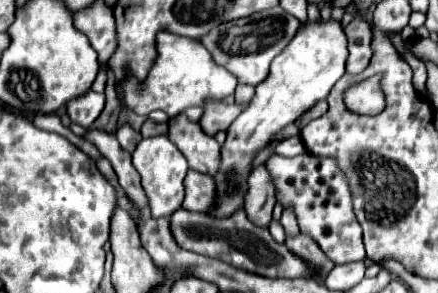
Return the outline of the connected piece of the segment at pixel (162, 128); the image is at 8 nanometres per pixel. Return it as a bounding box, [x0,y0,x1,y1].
[141,120,167,138]

